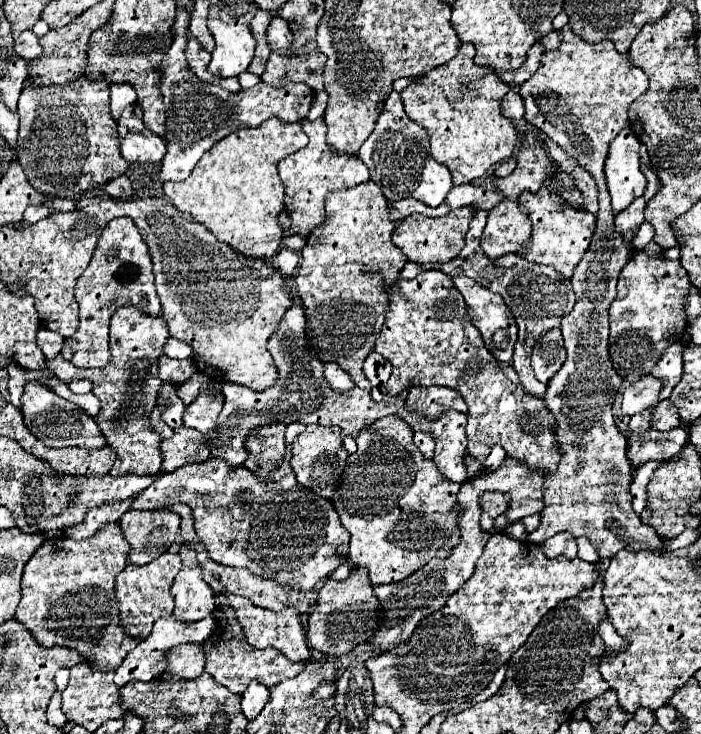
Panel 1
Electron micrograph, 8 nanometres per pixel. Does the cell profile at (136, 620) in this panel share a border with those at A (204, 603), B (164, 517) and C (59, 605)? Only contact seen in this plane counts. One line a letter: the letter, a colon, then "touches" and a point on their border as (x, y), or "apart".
A: touches (172, 583)
B: touches (148, 563)
C: touches (119, 606)

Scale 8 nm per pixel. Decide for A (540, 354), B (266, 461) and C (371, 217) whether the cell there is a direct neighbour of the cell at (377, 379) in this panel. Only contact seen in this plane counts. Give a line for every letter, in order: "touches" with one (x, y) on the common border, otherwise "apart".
A: apart
B: apart
C: touches (364, 373)

